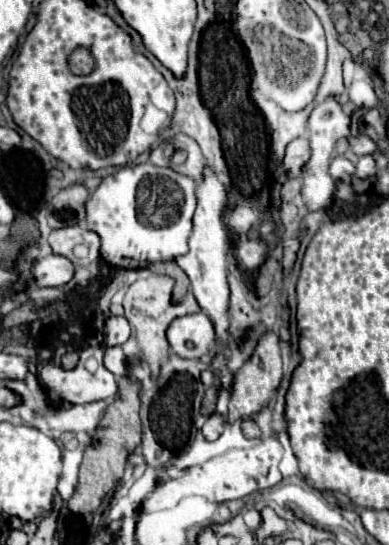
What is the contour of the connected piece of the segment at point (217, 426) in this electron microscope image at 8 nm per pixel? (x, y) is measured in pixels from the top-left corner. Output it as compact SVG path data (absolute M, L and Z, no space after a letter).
M213 414L213 416L209 416L207 418L207 422L205 422L205 426L203 426L203 436L205 436L205 440L217 440L219 436L221 436L221 432L223 432L223 428L225 428L225 420L223 420L223 416L221 414Z

